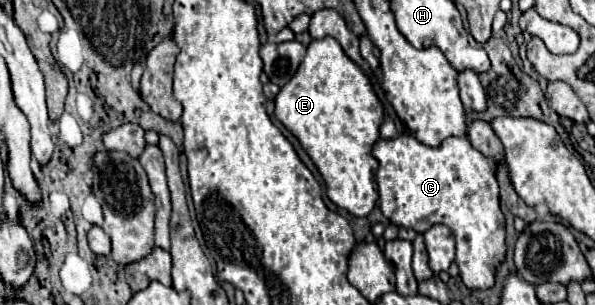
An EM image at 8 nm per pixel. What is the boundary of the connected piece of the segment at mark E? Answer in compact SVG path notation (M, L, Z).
M327 36L323 40L313 40L307 46L307 56L303 58L299 70L275 96L275 116L311 156L313 164L317 166L327 184L329 200L355 216L367 216L379 198L375 186L379 162L373 158L371 148L379 140L379 126L383 122L383 104L377 98L371 80L343 52L341 44L335 38Z

